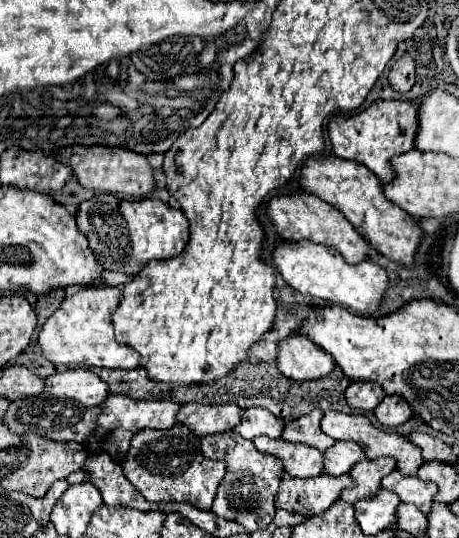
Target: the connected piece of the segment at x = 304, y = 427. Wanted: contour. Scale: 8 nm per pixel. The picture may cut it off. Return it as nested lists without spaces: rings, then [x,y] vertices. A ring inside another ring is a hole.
[[[314,408],[314,412],[298,418],[298,420],[292,420],[284,426],[284,432],[282,432],[282,438],[288,440],[288,442],[300,442],[300,444],[308,444],[308,446],[314,446],[318,450],[328,450],[330,446],[336,444],[334,438],[326,436],[320,428],[320,420],[322,420],[324,412],[320,408]]]

